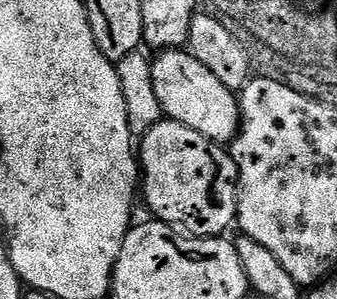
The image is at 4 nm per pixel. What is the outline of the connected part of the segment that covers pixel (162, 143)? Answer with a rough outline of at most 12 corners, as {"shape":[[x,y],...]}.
{"shape":[[163,119],[140,137],[157,220],[221,237],[238,168],[219,142]]}

